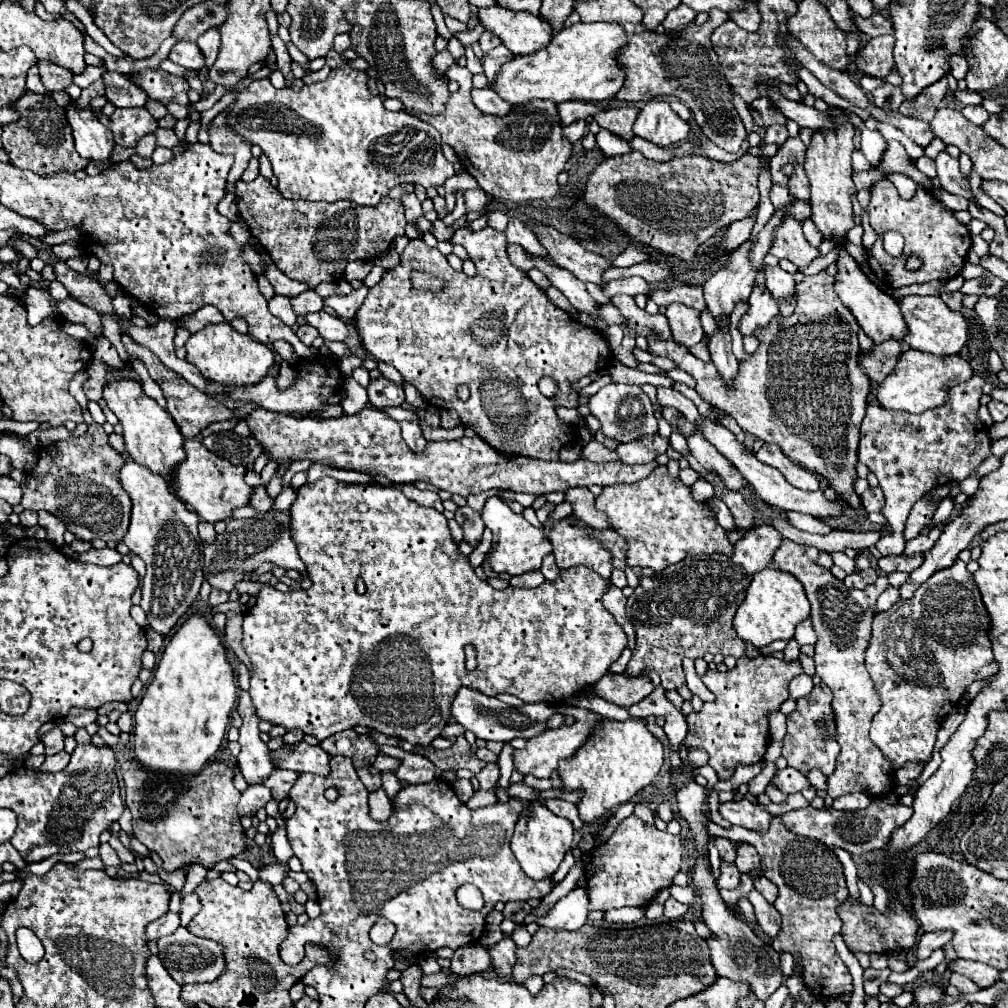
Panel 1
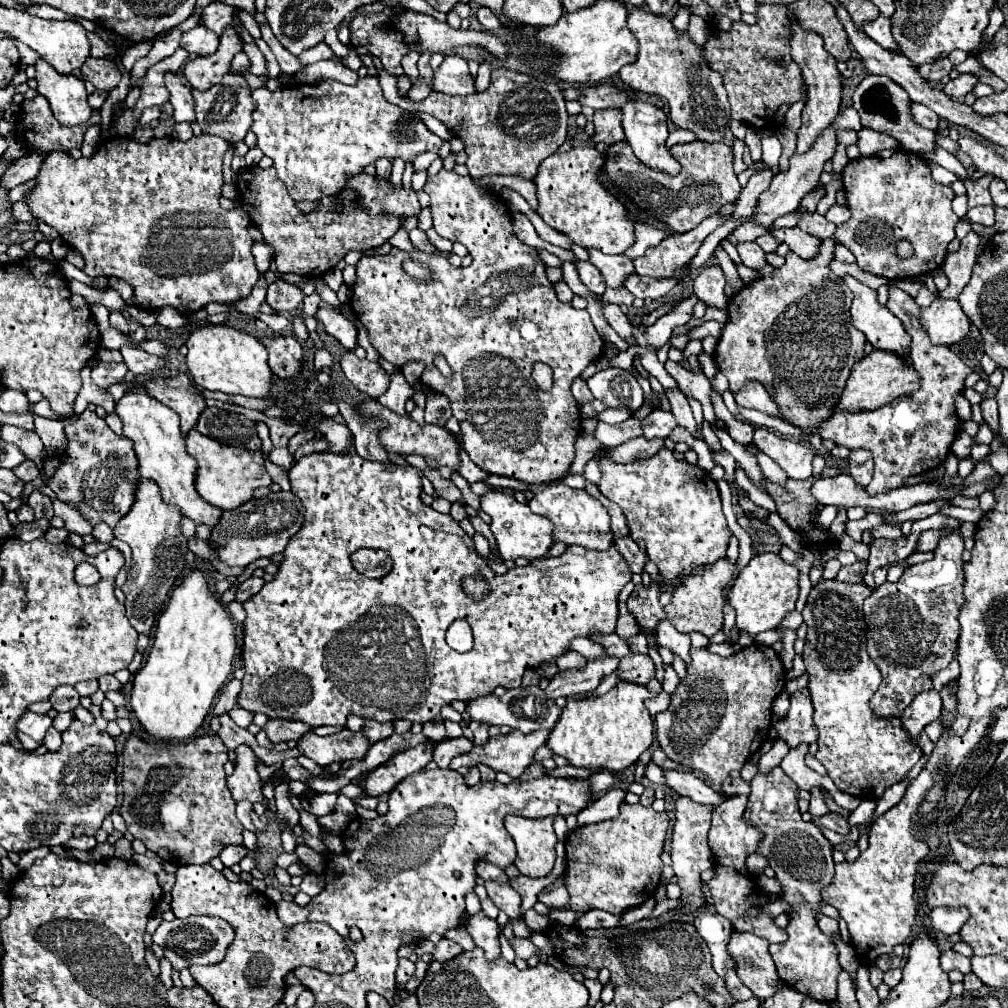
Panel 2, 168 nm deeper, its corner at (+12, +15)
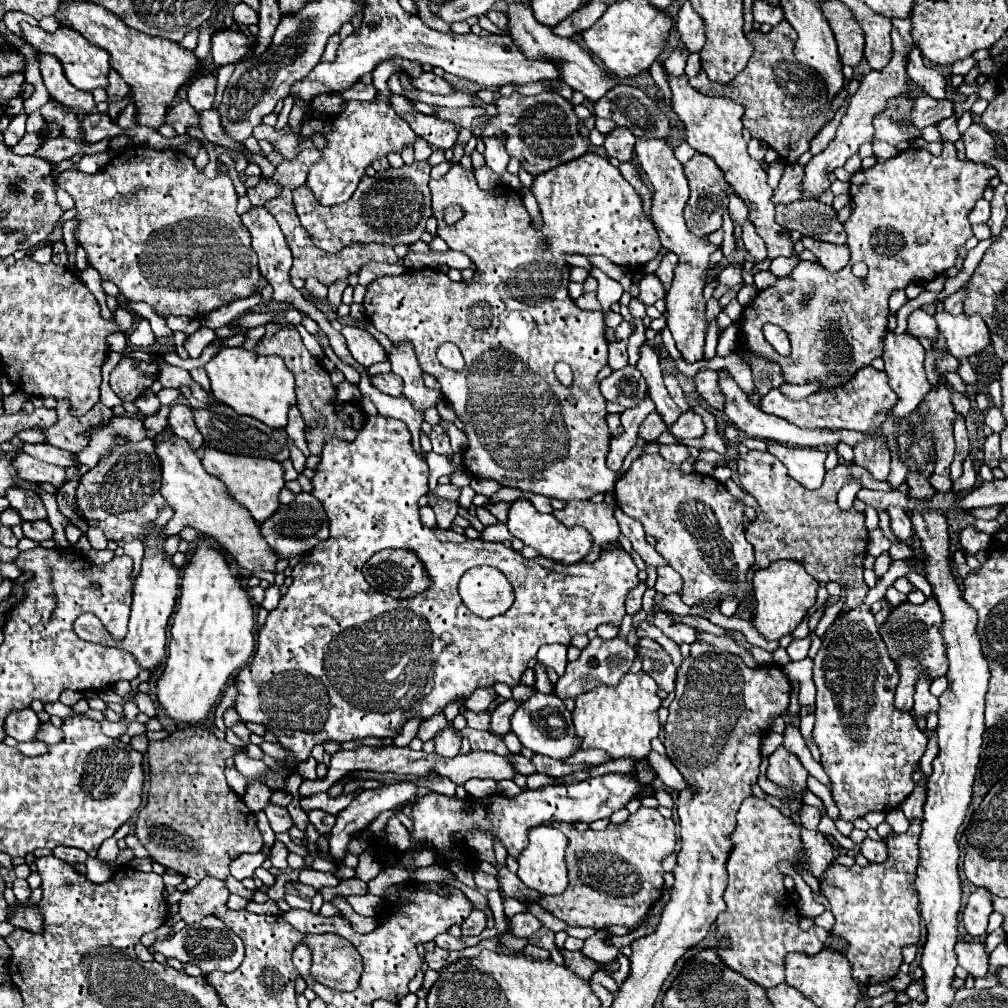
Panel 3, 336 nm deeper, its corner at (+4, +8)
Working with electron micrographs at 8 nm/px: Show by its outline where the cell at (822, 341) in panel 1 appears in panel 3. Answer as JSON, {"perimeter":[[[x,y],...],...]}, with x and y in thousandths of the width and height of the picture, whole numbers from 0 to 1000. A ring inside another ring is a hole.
{"perimeter":[[[937,141],[933,155],[927,155],[917,147],[901,147],[889,157],[869,161],[865,167],[849,171],[843,179],[845,212],[837,222],[845,250],[841,264],[833,270],[821,270],[813,262],[796,258],[784,274],[774,276],[768,284],[756,288],[750,298],[738,306],[736,312],[736,335],[740,343],[752,353],[772,357],[778,375],[784,381],[798,381],[802,377],[815,377],[815,385],[829,385],[839,381],[853,365],[863,363],[867,355],[875,353],[875,339],[881,323],[881,298],[885,290],[897,288],[903,280],[927,278],[948,262],[950,246],[954,246],[956,240],[964,234],[960,212],[974,196],[980,179],[986,175],[990,175],[990,171],[984,163],[954,161],[948,155],[948,145],[944,141]],[[849,260],[861,262],[859,276],[849,276],[845,272],[845,264]],[[802,292],[806,294],[806,302],[802,302],[802,306],[794,306],[794,298]],[[762,319],[778,325],[782,331],[786,341],[784,353],[770,353],[770,347],[758,337],[756,323]]]}

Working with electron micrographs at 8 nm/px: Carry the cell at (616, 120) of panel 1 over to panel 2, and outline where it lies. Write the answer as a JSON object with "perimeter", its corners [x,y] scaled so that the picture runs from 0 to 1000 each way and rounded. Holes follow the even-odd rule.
{"perimeter":[[[593,108],[589,110],[589,124],[591,124],[591,134],[589,134],[589,142],[613,142],[619,140],[619,128],[615,124],[617,112],[615,108]]]}

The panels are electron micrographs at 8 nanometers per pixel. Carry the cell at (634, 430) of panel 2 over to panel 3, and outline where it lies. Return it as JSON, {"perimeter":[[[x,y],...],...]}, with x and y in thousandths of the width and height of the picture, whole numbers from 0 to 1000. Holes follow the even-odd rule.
{"perimeter":[[[647,409],[641,413],[641,417],[637,419],[635,423],[635,435],[643,437],[643,438],[649,438],[657,429],[661,429],[663,423],[659,421],[659,417],[655,415],[653,409]]]}

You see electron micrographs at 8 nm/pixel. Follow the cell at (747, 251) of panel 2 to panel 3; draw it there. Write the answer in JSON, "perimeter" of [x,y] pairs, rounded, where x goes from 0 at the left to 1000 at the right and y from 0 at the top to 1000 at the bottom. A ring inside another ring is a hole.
{"perimeter":[[[742,218],[736,222],[736,240],[738,240],[738,246],[748,254],[750,260],[758,258],[758,238],[754,238],[750,228],[746,226],[746,220]]]}

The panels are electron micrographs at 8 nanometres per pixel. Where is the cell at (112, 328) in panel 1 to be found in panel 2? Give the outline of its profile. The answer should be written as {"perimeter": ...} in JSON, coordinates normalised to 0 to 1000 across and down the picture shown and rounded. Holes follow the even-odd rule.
{"perimeter":[[[97,358],[95,364],[91,364],[91,378],[97,384],[109,384],[113,380],[119,380],[121,374],[127,370],[125,360],[105,360],[105,358]]]}

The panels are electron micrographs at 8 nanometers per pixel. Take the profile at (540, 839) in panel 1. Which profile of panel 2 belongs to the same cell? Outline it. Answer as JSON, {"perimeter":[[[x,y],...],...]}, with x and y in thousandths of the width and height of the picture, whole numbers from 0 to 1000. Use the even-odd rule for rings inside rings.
{"perimeter":[[[502,809],[502,824],[510,832],[514,842],[510,858],[518,868],[542,870],[548,864],[552,852],[552,828],[548,822],[548,814],[550,811],[520,813]]]}

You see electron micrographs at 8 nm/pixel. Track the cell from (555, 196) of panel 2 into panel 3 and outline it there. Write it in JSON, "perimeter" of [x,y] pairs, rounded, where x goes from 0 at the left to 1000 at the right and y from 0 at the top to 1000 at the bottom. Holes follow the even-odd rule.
{"perimeter":[[[583,151],[538,171],[530,177],[528,185],[539,217],[536,228],[530,226],[518,202],[518,194],[506,185],[494,183],[482,190],[474,187],[470,171],[460,169],[456,163],[450,163],[438,177],[427,179],[435,234],[448,248],[466,254],[472,264],[472,276],[464,282],[448,280],[442,272],[429,266],[401,270],[399,274],[381,274],[365,284],[361,306],[363,315],[381,329],[389,341],[407,339],[413,345],[419,367],[437,379],[442,399],[460,419],[464,446],[460,446],[458,454],[460,464],[468,472],[560,498],[585,496],[589,490],[607,488],[613,476],[613,470],[601,462],[607,431],[601,421],[601,395],[595,391],[595,379],[591,375],[603,361],[603,339],[599,337],[599,312],[575,308],[563,292],[565,266],[562,252],[597,252],[621,268],[631,268],[651,256],[657,242],[645,214],[639,210],[635,192],[617,177],[613,167],[599,161],[593,153]],[[446,202],[460,206],[460,216],[450,224],[444,224],[438,216],[440,206]],[[440,339],[448,339],[456,345],[462,357],[458,369],[444,367],[435,359],[433,347]],[[552,359],[562,359],[569,367],[567,385],[562,385],[552,375]]]}

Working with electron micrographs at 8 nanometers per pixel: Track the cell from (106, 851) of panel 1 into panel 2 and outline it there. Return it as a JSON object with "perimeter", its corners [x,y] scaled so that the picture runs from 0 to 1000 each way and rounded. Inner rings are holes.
{"perimeter":[[[75,830],[75,832],[69,832],[63,840],[75,840],[75,842],[81,842],[81,844],[89,844],[95,840],[95,832],[93,830]]]}

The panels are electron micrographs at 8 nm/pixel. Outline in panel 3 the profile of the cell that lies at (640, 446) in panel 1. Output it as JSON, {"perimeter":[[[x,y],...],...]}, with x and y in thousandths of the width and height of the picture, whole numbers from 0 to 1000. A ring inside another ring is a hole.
{"perimeter":[[[683,407],[675,413],[675,419],[671,419],[669,423],[665,423],[665,429],[675,435],[675,437],[681,437],[681,435],[696,435],[698,433],[698,417],[694,411]]]}

